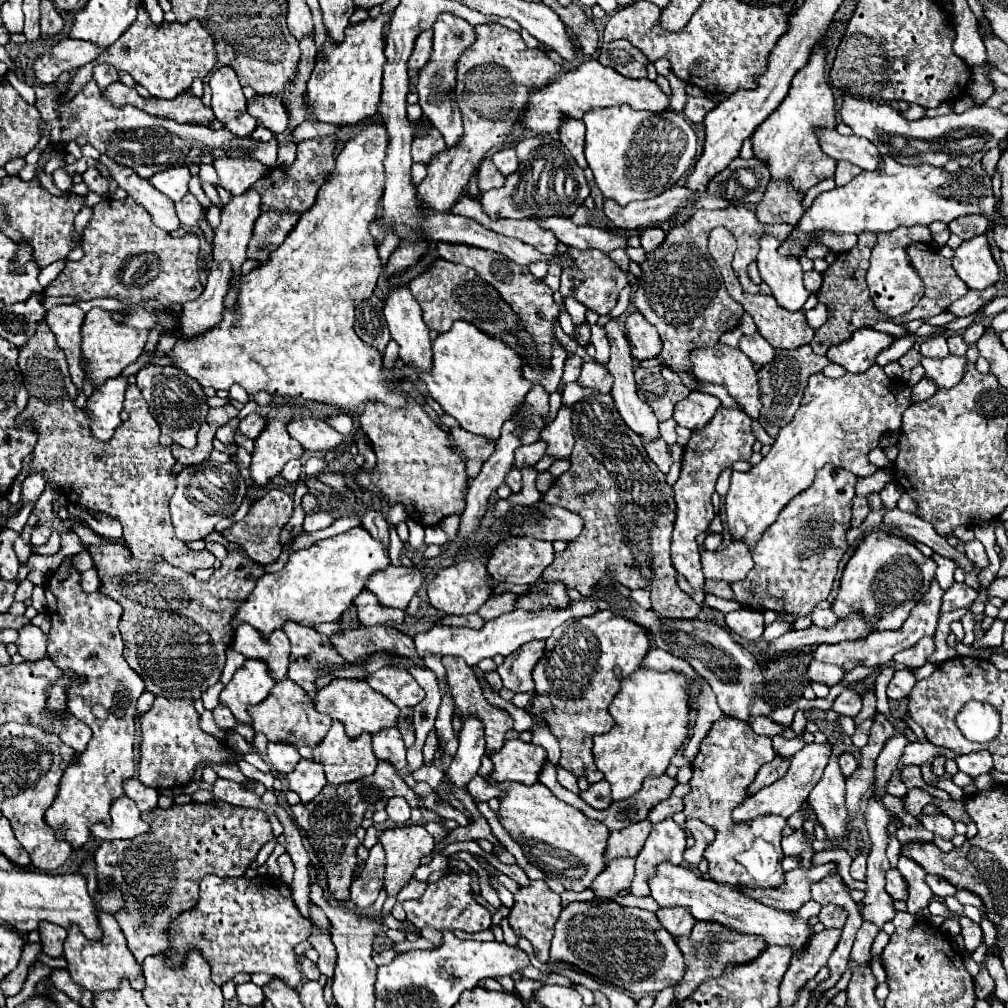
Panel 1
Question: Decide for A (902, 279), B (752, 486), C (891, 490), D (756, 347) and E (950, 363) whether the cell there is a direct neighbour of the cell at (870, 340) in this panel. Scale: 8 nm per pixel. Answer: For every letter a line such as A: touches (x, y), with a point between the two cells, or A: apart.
A: apart
B: touches (861, 372)
C: apart
D: apart
E: apart

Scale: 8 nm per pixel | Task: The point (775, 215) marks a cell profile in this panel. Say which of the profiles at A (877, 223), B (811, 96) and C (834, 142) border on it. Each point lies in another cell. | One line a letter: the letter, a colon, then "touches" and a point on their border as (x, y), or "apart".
A: touches (799, 218)
B: touches (790, 184)
C: apart

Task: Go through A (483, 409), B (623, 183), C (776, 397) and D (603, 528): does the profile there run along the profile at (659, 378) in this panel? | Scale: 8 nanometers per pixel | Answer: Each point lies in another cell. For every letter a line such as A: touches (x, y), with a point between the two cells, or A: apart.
A: apart
B: apart
C: apart
D: apart

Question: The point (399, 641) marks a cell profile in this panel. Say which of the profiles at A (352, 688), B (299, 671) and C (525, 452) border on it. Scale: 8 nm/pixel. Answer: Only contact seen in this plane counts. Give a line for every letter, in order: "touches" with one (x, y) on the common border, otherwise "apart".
A: apart
B: touches (336, 650)
C: apart

